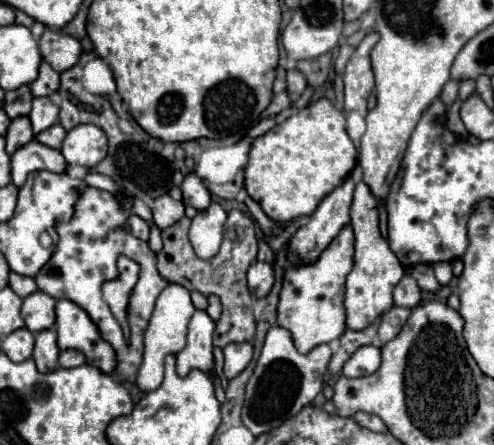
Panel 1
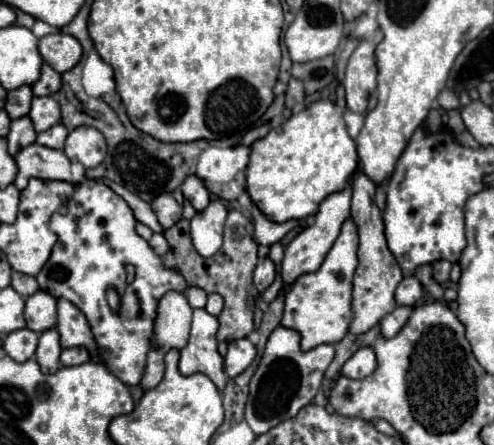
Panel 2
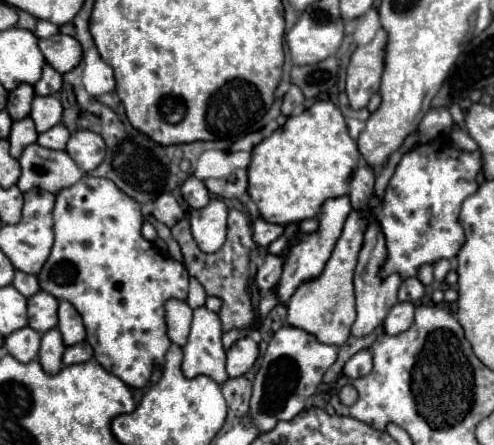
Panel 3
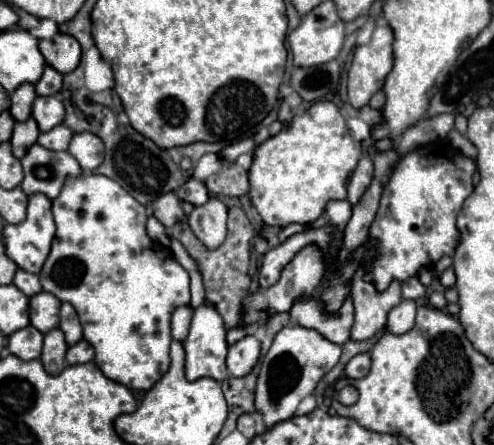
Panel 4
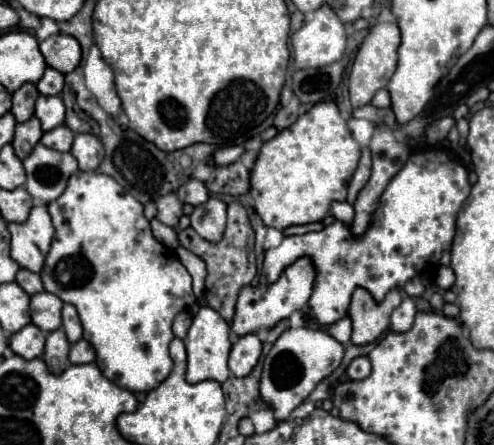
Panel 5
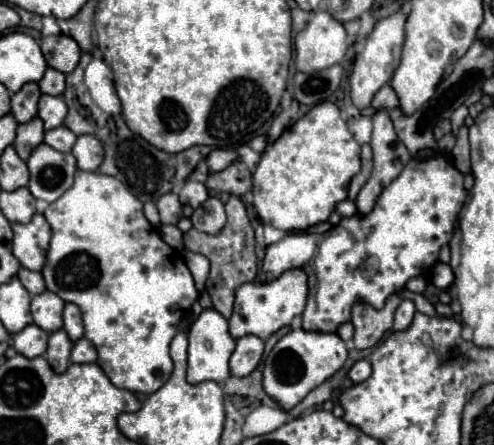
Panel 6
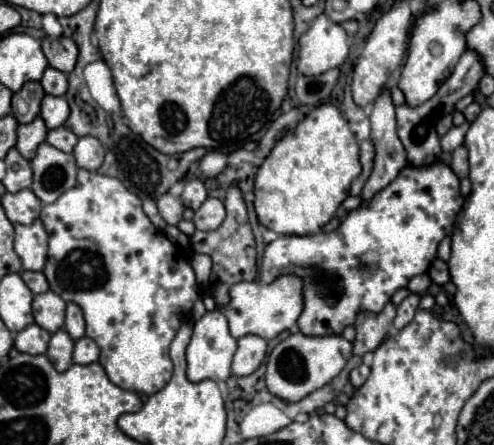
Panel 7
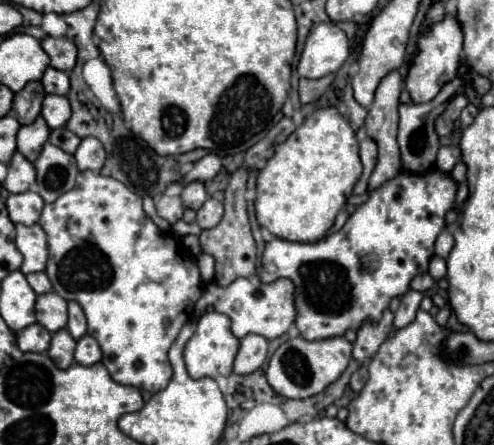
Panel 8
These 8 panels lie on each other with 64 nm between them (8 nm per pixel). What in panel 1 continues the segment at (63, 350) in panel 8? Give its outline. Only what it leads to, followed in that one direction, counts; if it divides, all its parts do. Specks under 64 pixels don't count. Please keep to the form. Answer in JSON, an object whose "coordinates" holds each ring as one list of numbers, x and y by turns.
{"coordinates":[[48,328,36,334,36,346,34,346,34,362,40,372,52,372,58,368,58,354,60,348,56,344,56,330]]}

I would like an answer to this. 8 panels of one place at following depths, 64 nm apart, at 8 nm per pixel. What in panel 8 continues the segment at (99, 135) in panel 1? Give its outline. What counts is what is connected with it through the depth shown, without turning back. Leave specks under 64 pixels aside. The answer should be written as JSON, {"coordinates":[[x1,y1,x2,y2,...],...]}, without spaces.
{"coordinates":[[88,136,88,138,84,138,80,142,74,158,78,162,78,170,94,170,94,172,98,172,104,166,106,152,104,152,100,140]]}

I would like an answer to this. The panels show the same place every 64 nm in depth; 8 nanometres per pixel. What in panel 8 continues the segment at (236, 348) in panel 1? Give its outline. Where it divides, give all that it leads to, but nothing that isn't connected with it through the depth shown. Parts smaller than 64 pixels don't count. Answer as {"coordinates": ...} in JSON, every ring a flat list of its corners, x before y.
{"coordinates":[[248,334,240,340,240,350,234,362,236,374,252,374,256,372,268,354,268,340,258,334]]}

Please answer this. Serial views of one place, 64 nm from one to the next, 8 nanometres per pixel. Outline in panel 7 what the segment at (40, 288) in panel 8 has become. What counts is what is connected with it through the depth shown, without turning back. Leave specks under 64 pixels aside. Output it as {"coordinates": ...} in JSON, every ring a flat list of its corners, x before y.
{"coordinates":[[22,270,20,272,20,276,22,276,22,280,26,282,26,286,34,292,34,294,42,294,42,292,48,292,48,280,46,280,46,276,44,276,44,272,26,272,26,270]]}

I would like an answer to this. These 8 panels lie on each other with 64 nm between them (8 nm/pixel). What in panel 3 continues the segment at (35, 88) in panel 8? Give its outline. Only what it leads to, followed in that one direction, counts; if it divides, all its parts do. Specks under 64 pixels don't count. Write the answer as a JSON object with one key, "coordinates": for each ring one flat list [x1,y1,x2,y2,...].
{"coordinates":[[20,84,18,88,14,88,10,92,10,100,8,100,6,110,12,116,12,120,22,120,30,114,32,98,34,98,34,88,30,84]]}

